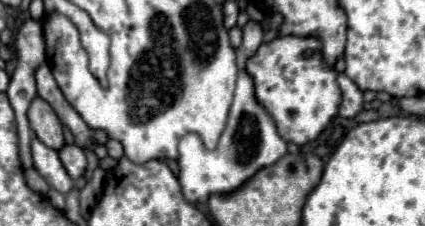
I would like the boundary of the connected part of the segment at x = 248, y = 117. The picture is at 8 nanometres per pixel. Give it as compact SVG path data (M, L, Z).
M249 20L243 28L243 44L237 50L237 64L239 64L239 80L237 80L237 88L235 88L235 100L231 104L231 112L229 112L229 120L227 126L219 138L219 144L215 146L215 150L205 150L203 142L197 134L187 134L181 138L179 142L179 182L183 188L183 196L187 202L195 204L197 200L205 200L209 194L223 194L223 192L233 192L237 190L247 178L251 178L259 168L263 166L271 166L273 162L277 162L285 152L287 152L287 142L277 134L275 124L271 120L271 116L257 104L255 94L253 94L253 78L245 72L245 60L259 48L259 44L263 42L263 28L259 22Z

